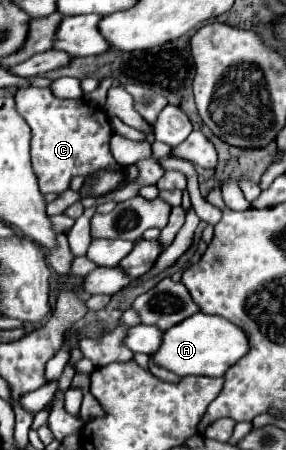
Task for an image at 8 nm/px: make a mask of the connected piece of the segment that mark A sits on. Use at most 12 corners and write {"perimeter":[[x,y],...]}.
{"perimeter":[[222,316],[162,332],[152,362],[178,376],[222,376],[248,352]]}

